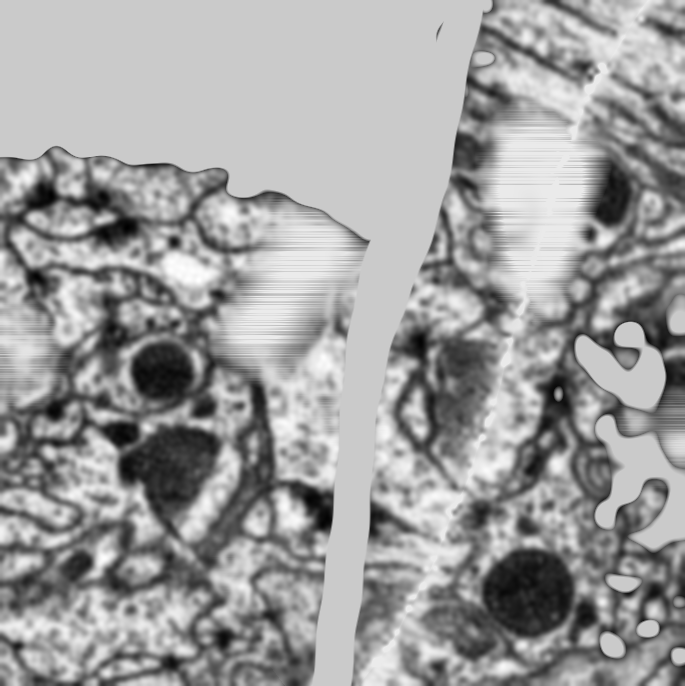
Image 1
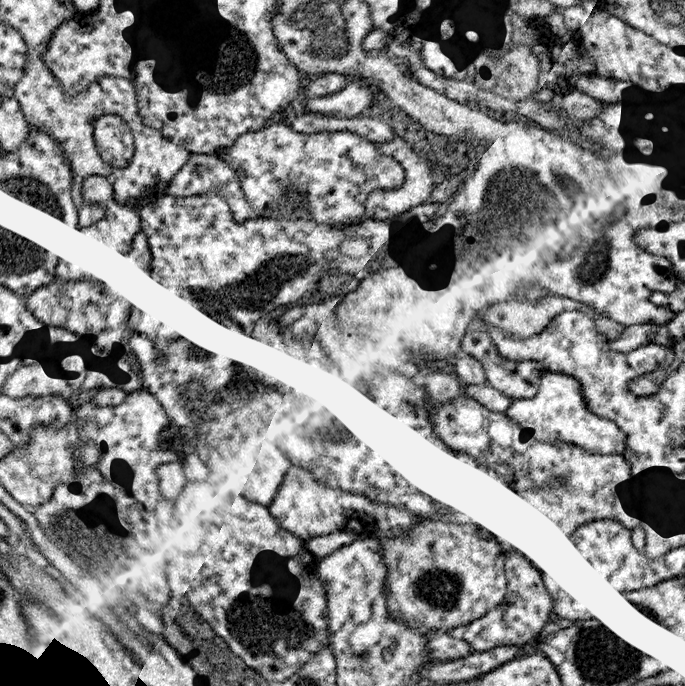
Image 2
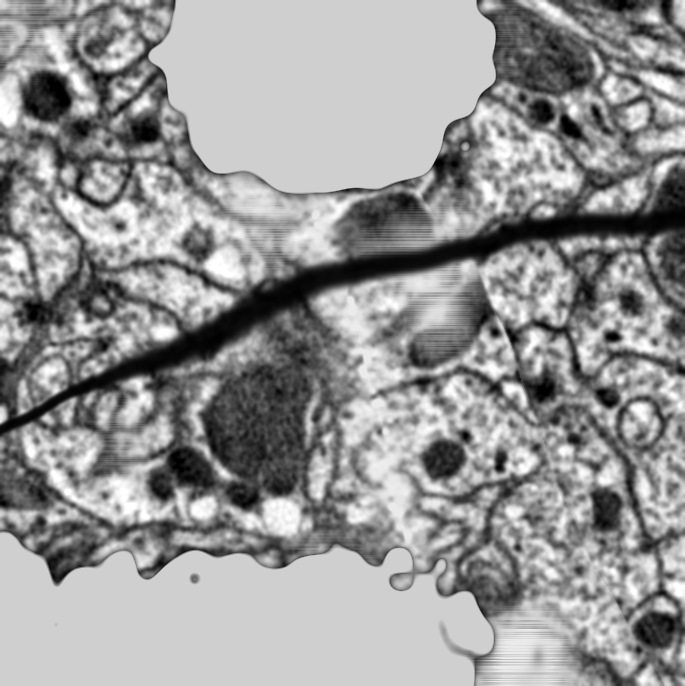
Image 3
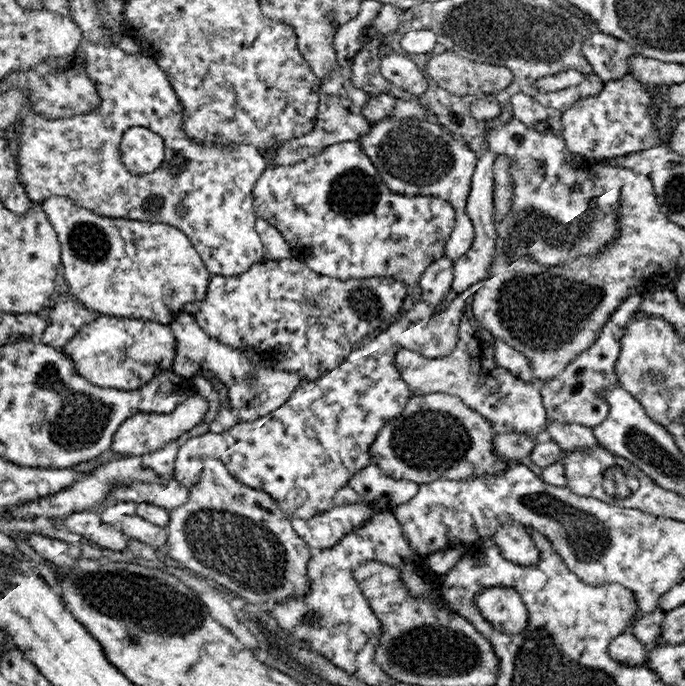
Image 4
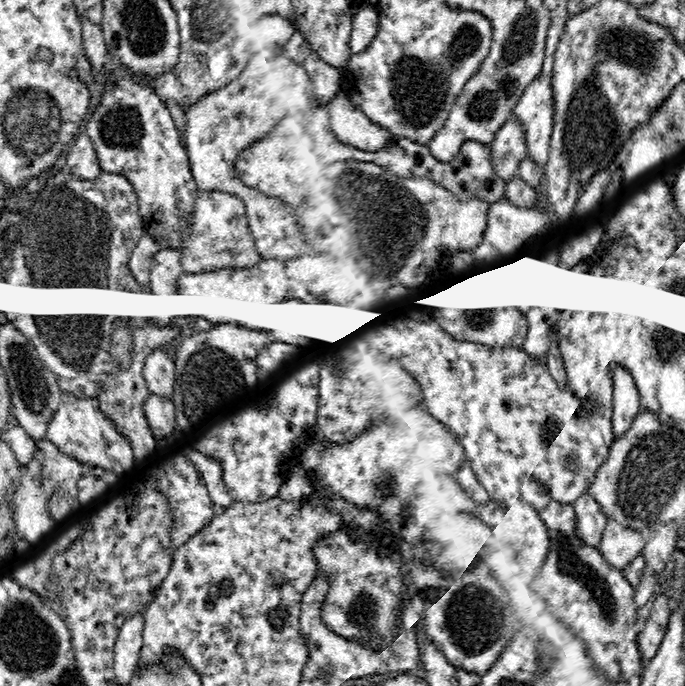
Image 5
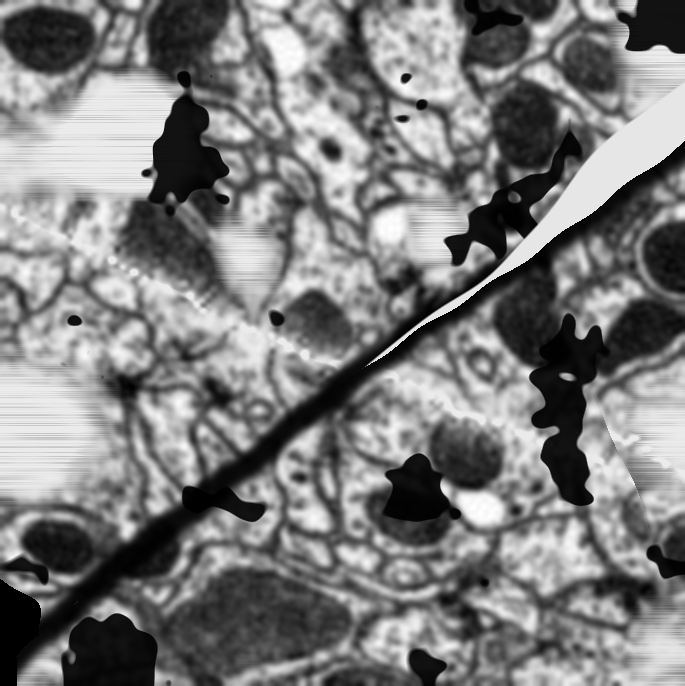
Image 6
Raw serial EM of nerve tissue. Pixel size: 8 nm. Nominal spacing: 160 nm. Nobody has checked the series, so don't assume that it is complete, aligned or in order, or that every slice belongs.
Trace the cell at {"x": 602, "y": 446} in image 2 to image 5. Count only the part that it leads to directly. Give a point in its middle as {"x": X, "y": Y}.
{"x": 520, "y": 26}

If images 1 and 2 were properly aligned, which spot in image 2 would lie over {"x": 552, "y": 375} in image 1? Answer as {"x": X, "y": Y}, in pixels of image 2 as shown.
{"x": 148, "y": 265}

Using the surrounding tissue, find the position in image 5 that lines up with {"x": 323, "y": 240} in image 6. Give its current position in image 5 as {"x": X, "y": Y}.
{"x": 481, "y": 226}

